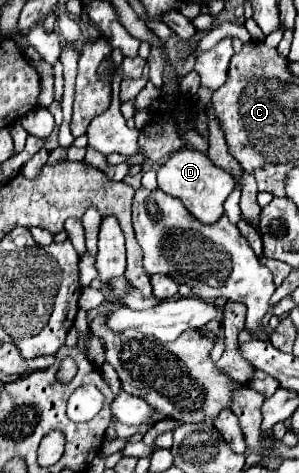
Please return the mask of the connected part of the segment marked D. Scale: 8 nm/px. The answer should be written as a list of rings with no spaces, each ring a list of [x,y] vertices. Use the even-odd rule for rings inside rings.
[[[181,149],[175,151],[165,165],[161,165],[157,169],[157,181],[159,181],[159,189],[171,197],[181,199],[181,203],[187,207],[187,211],[199,219],[201,223],[215,223],[219,221],[219,217],[223,215],[223,203],[227,199],[227,195],[233,191],[235,181],[233,177],[223,171],[221,167],[213,165],[211,159],[195,149]]]

